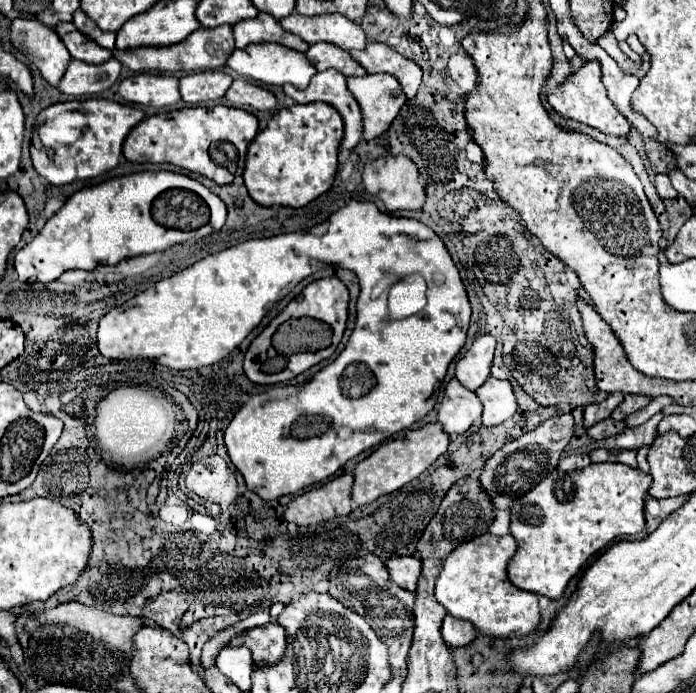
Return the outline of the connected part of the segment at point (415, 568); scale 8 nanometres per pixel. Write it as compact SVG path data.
M398 556L398 558L390 558L386 562L386 568L390 572L390 580L394 580L394 584L398 584L404 590L416 592L416 582L418 576L422 574L422 562L414 556Z

